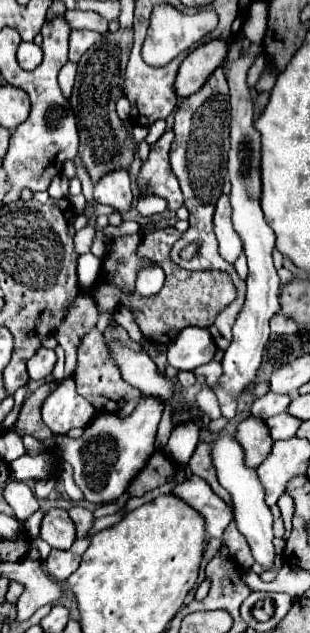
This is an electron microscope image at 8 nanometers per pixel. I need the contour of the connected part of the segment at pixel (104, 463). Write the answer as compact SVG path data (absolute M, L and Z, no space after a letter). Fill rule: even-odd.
M142 397L126 419L118 419L114 413L96 413L96 419L84 429L84 435L80 439L52 435L44 441L44 445L48 449L54 449L64 461L74 467L74 481L84 493L86 501L98 507L114 503L156 451L154 439L162 411L164 405L160 403L160 399Z

